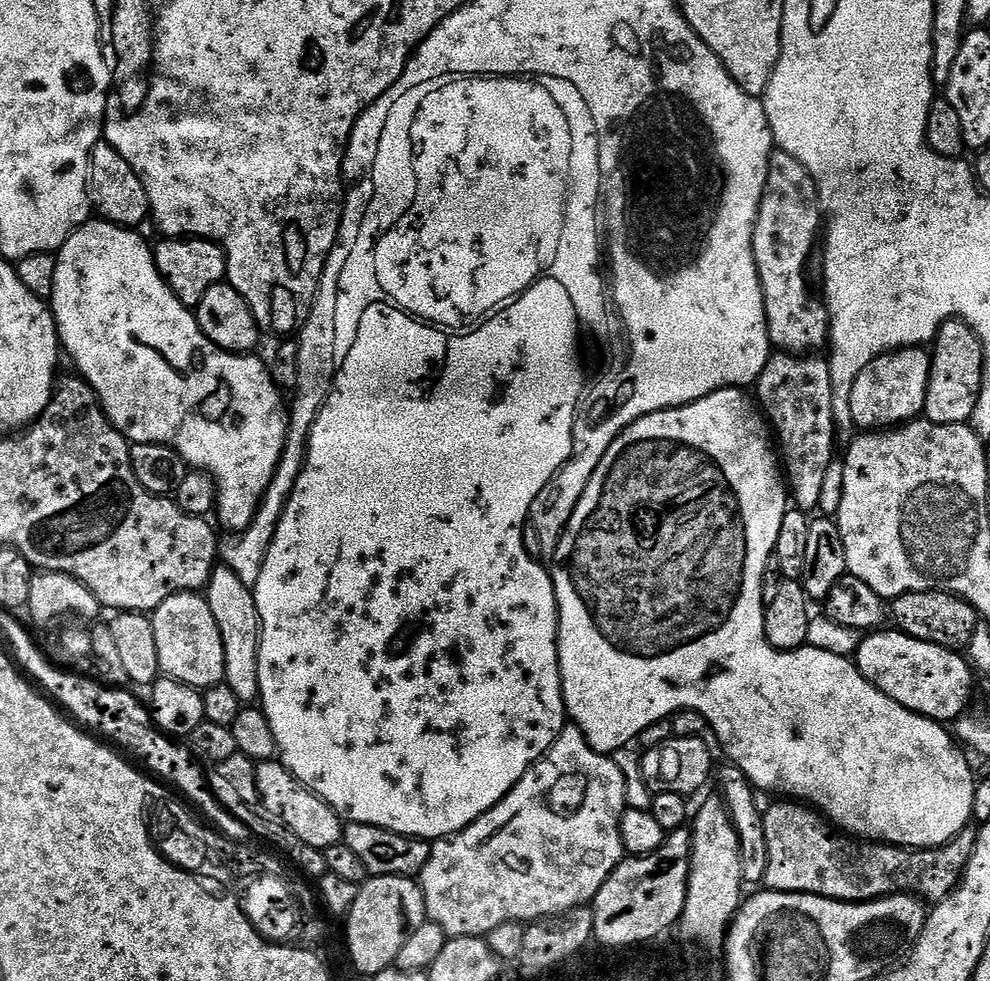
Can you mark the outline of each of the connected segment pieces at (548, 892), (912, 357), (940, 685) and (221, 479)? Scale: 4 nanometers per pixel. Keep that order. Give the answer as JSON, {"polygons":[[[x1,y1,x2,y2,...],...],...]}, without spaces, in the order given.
{"polygons":[[[566,726,561,730,560,737,549,746,547,752,529,768,528,773,489,812,479,816,473,824,466,826,456,835,441,838,432,844,430,858,418,877,420,889,424,892,424,901,428,911,427,919,442,926,442,930,449,938,454,936,484,938,487,937,490,930,494,930,494,926,502,926,502,922,510,922,511,920,531,922,547,916,557,916,559,912,565,912,571,908,591,905,608,876,625,859,626,853,620,834,620,819,625,810,623,774,615,765,611,755,596,752,589,746,580,728]],[[922,348,899,349,872,360,851,391,853,425,862,430,886,430,919,417,924,411,930,372,931,357]],[[876,630,865,635,854,663,860,673,882,694,894,698,912,712,937,722,956,722,965,715,964,707,972,696,974,671,959,651,943,648,934,642,919,640,899,630]],[[92,218,89,219,88,223,81,224,76,231,71,232,68,235,68,241,62,245,60,249,55,253,56,257,56,269,54,270,54,294,50,301,50,307,52,310,52,316,56,319,56,329,60,335,60,342,63,348,63,351,66,353,67,359,68,356,70,359,76,363,75,371,79,373,83,379,87,380,89,386,96,391,96,396,100,400,100,406,104,409,104,412,108,415,108,421,119,430,120,433,125,436,132,444,164,444,168,448,173,448,177,454,184,460,185,464,188,465,189,469,199,470,201,472,207,472,209,476,212,477,216,482,216,507,215,511,220,512,220,520,229,528,233,534,239,534,244,531,245,528,250,526,250,522,256,516,256,512,260,509,260,502,264,499,266,490,270,486,270,482,274,478,276,469,280,467,280,459,284,453,284,447,288,445,288,425,290,423,290,412,286,407,286,400,282,397,281,389,276,387,275,382,272,380,272,374,267,363,264,364,259,360,259,355,256,354,241,354,238,352,228,352,225,348,220,348,214,342,210,342,210,338,206,338,206,334,200,329,200,324,196,320,195,311,191,308,187,308,183,302,181,302,178,297,170,290,170,286,162,278,162,274,158,270,156,265,156,258,154,255,153,245,150,243,147,244,142,237,139,236,139,231,133,230,131,228,124,228,121,224,112,224,110,221,103,218]]]}

